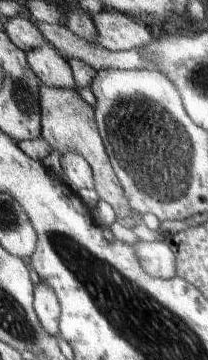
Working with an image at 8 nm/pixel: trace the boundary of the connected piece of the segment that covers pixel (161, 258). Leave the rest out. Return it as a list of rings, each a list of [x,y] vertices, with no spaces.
[[[142,241],[133,244],[138,252],[141,267],[145,272],[160,279],[172,279],[178,276],[176,250],[169,241]]]

